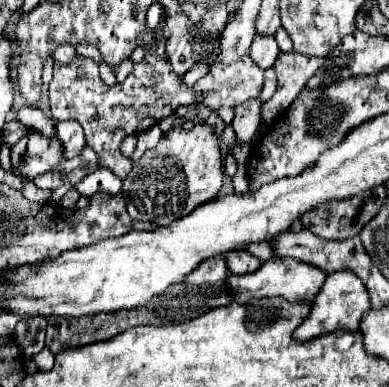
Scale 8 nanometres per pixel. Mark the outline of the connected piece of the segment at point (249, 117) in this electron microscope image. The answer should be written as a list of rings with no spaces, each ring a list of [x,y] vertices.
[[[252,99],[252,101],[246,101],[234,109],[236,117],[232,121],[232,129],[236,131],[236,137],[240,143],[254,141],[258,127],[260,127],[260,107],[262,107],[262,101]]]

